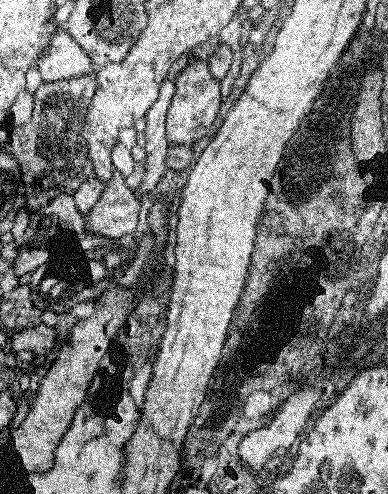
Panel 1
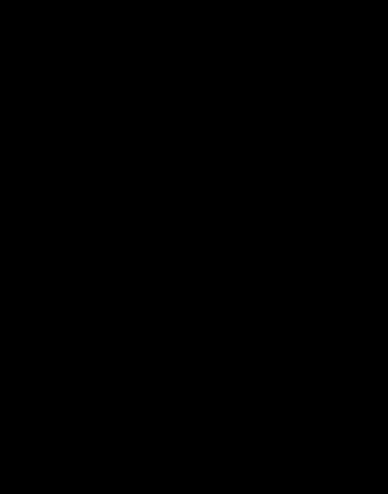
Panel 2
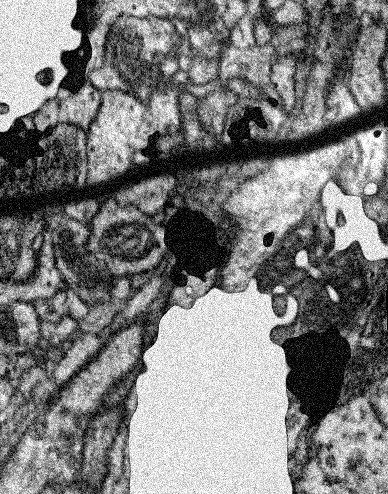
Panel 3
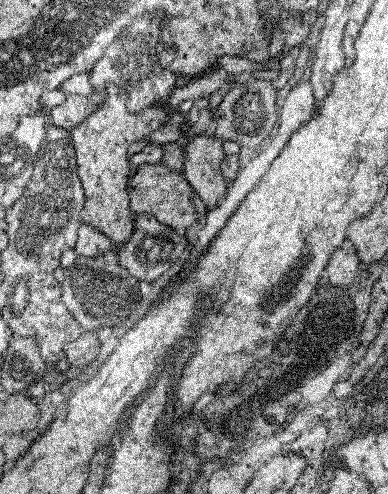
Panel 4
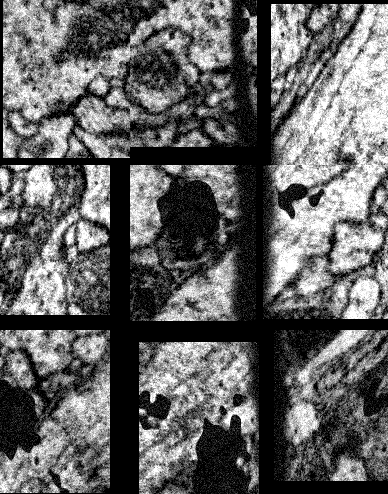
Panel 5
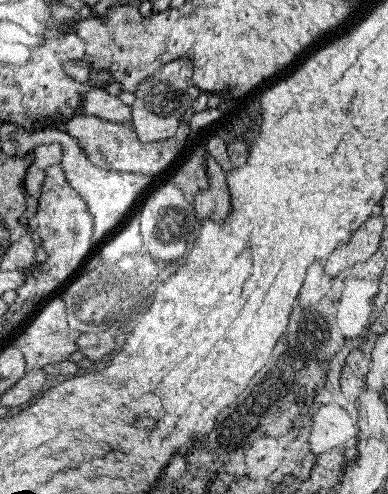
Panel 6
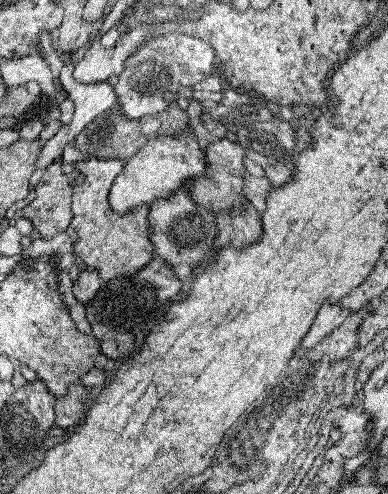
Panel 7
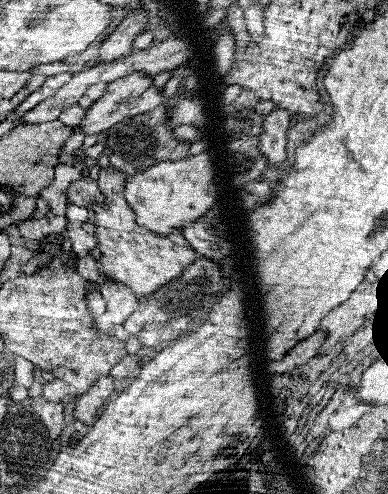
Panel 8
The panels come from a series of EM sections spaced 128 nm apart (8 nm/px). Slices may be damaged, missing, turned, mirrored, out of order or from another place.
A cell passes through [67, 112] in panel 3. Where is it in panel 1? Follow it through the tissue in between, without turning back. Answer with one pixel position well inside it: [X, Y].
[67, 60]

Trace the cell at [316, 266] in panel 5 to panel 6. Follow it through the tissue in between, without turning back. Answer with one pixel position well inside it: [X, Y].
[315, 286]

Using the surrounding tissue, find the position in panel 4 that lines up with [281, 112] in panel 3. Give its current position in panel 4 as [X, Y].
[272, 79]

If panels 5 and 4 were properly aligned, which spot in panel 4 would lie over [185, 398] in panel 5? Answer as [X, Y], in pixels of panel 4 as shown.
[146, 391]

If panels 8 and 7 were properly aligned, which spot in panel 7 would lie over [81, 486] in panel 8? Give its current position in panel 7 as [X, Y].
[78, 488]

